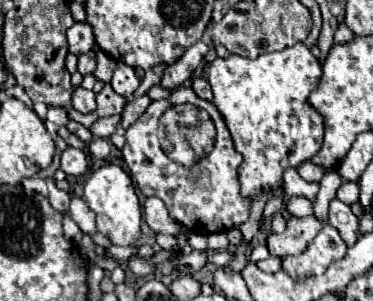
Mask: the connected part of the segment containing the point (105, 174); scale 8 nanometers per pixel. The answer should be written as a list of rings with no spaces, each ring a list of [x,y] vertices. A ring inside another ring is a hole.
[[[107,163],[91,173],[83,189],[87,205],[97,215],[97,229],[105,237],[109,237],[115,245],[133,245],[141,235],[141,205],[137,191],[133,187],[131,177],[123,171],[123,167]]]

